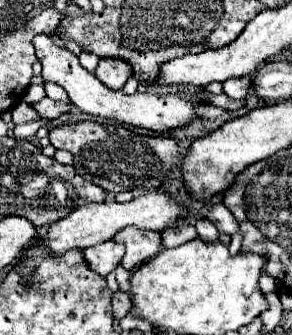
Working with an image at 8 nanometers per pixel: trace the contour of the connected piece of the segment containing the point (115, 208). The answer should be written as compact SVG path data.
M150 191L142 197L136 197L128 203L90 203L84 207L78 207L74 211L70 211L68 217L52 223L48 227L48 235L46 235L46 249L50 251L52 257L58 257L70 249L86 249L104 241L114 239L114 235L126 227L138 227L138 229L152 229L152 231L162 231L168 225L176 225L178 223L178 215L184 213L182 205L176 205L174 199L170 199L166 193L162 191Z

